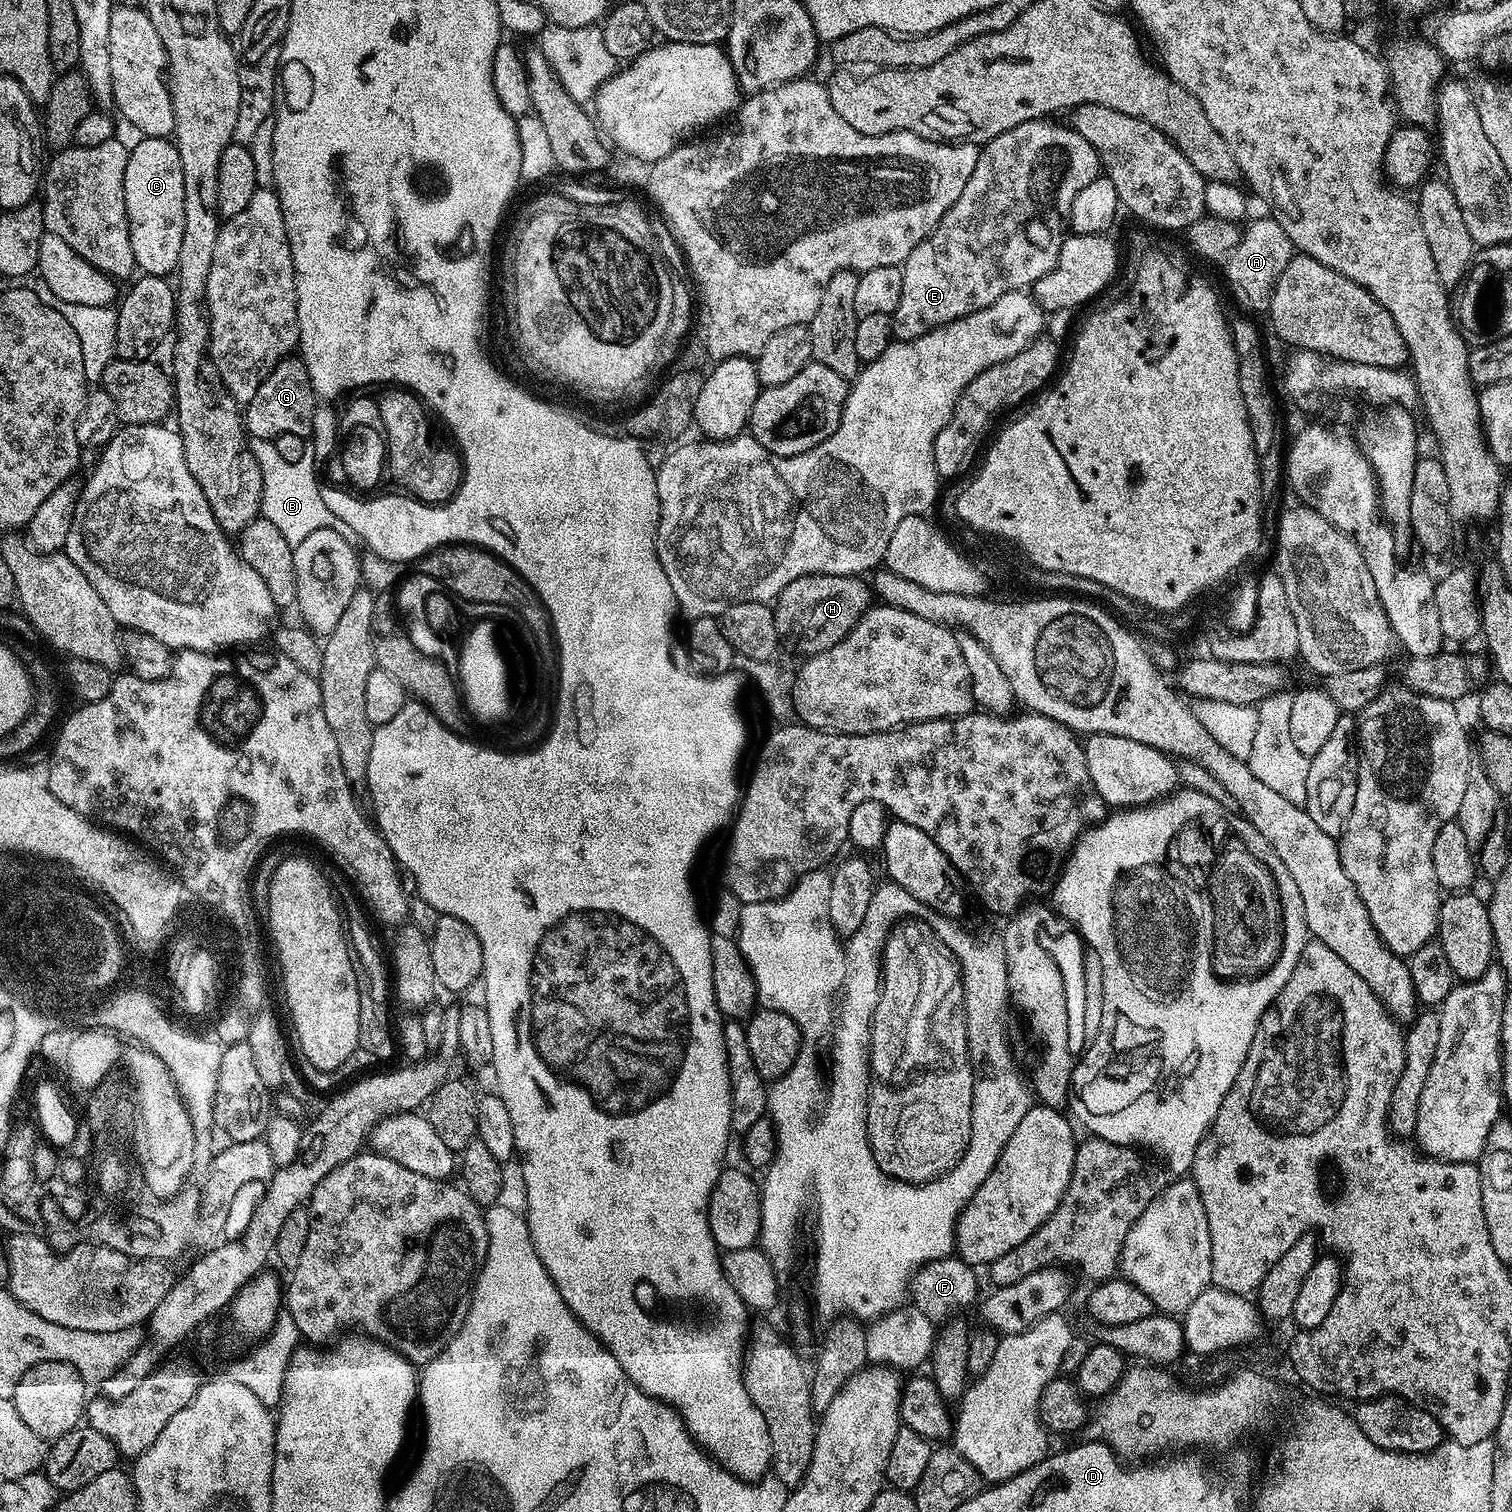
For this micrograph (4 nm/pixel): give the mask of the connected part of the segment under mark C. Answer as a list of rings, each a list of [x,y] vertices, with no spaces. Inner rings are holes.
[[[145,136],[131,145],[126,162],[126,178],[124,179],[124,197],[126,198],[126,218],[130,230],[130,250],[134,250],[136,267],[141,273],[149,276],[171,277],[178,266],[178,254],[182,247],[182,226],[186,222],[186,190],[182,186],[182,158],[178,158],[178,150],[171,139],[163,136]]]

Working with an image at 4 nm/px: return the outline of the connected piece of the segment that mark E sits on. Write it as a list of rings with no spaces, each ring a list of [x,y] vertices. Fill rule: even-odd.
[[[1055,119],[1027,120],[1002,134],[998,134],[980,148],[978,162],[974,166],[974,174],[970,174],[970,182],[966,182],[966,186],[962,186],[962,194],[958,194],[958,202],[954,202],[954,206],[950,206],[950,210],[940,219],[936,229],[918,246],[914,246],[914,250],[910,250],[910,254],[904,259],[902,265],[904,270],[902,274],[902,298],[898,301],[898,306],[894,311],[890,313],[893,337],[913,340],[931,331],[932,328],[949,324],[960,316],[968,316],[979,308],[990,306],[990,302],[998,302],[998,298],[1002,298],[1002,294],[1031,289],[1038,278],[1045,276],[1058,262],[1060,247],[1064,237],[1070,232],[1068,219],[1074,198],[1078,198],[1078,190],[1082,190],[1082,186],[1090,186],[1090,182],[1094,182],[1097,176],[1101,175],[1102,169],[1098,154],[1090,146],[1090,142],[1086,142],[1086,138],[1082,138],[1082,134],[1078,134],[1067,123],[1055,124],[1053,120]]]

